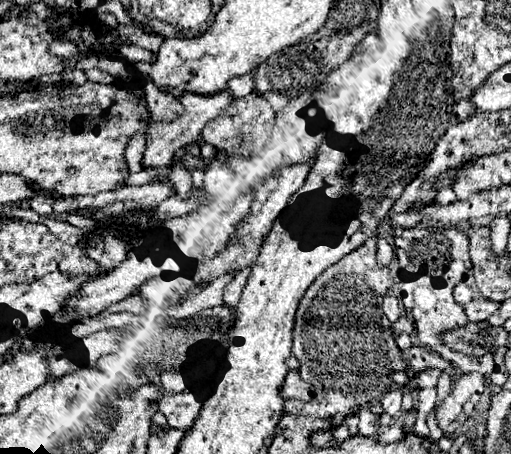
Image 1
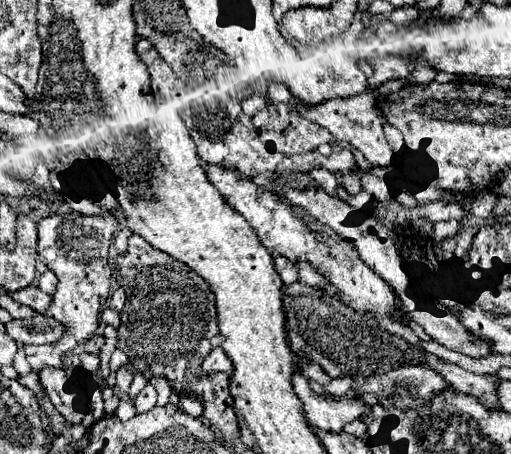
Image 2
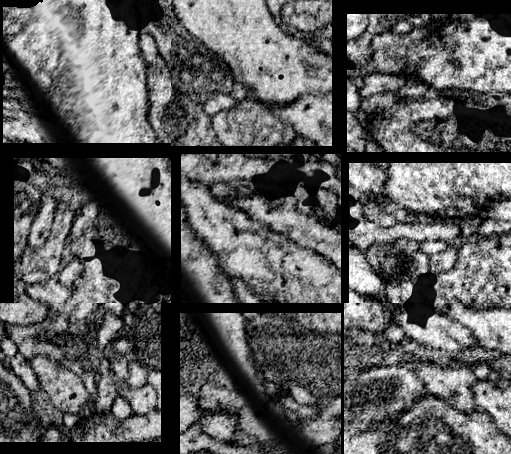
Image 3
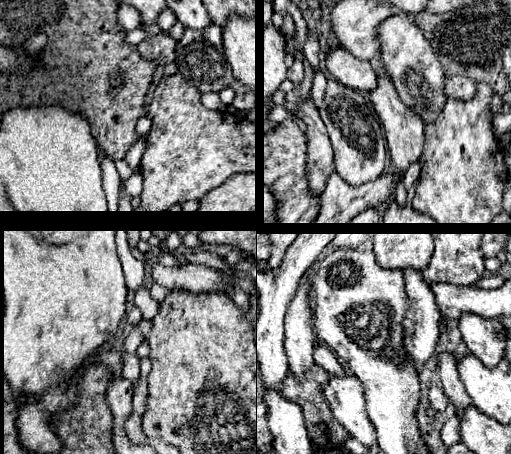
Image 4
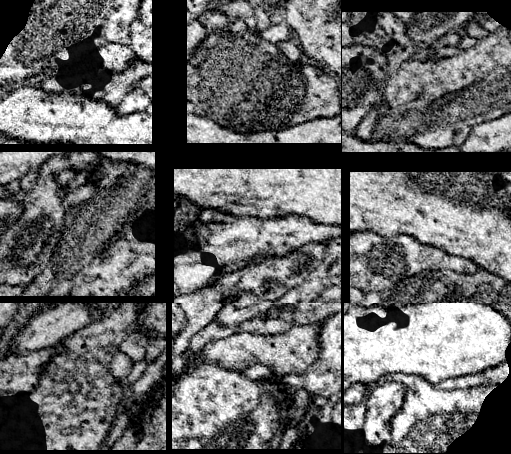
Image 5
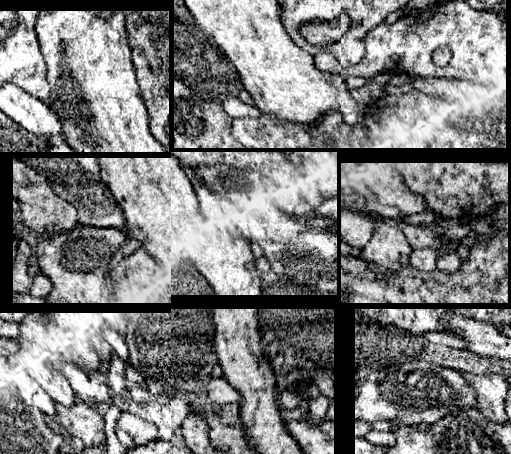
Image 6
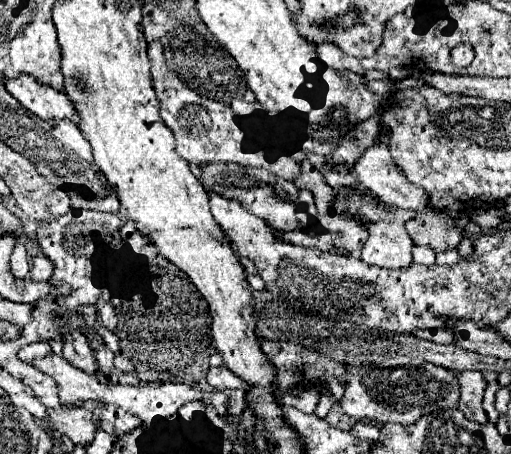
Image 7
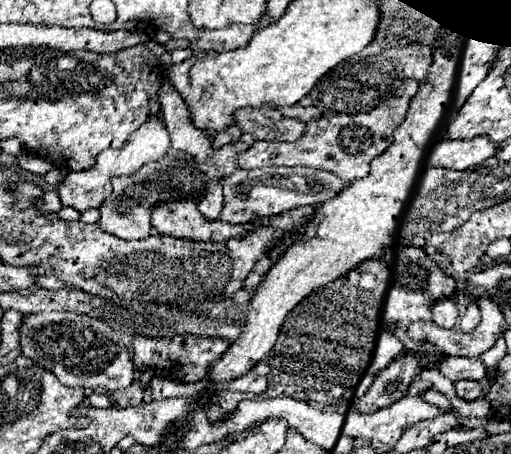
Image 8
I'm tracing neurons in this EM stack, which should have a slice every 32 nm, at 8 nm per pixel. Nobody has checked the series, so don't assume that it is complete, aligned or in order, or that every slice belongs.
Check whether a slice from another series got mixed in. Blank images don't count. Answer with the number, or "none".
4

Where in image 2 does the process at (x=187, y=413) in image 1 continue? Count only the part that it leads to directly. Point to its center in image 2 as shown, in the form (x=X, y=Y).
(x=328, y=414)

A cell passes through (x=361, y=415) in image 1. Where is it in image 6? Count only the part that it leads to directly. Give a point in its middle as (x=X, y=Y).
(x=143, y=433)

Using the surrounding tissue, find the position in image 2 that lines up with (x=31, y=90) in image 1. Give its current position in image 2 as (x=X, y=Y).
(x=490, y=86)

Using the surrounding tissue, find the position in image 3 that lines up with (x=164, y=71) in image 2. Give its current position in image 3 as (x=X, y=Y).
(x=162, y=67)

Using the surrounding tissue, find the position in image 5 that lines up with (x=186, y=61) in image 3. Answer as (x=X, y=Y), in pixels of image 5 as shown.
(x=425, y=299)

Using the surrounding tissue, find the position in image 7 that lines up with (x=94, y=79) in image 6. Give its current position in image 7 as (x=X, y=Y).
(x=108, y=68)

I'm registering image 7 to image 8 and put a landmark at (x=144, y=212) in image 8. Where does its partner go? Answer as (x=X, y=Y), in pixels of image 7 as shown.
(x=369, y=238)

